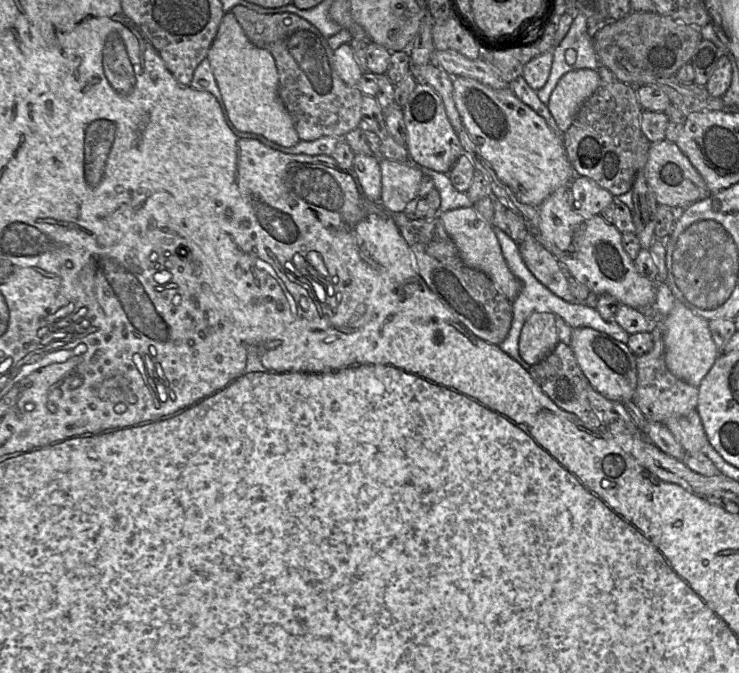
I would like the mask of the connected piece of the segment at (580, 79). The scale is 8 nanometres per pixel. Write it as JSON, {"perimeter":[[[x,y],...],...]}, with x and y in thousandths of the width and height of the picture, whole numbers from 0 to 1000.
{"perimeter":[[[801,103],[773,105],[758,116],[742,162],[760,196],[770,192],[786,158],[815,123],[811,108]]]}

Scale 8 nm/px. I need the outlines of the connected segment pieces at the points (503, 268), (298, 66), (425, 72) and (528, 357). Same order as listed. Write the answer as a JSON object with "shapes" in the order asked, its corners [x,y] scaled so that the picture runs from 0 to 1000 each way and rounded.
{"shapes":[[[[640,308],[608,312],[594,316],[593,322],[620,368],[628,392],[656,406],[690,449],[697,446],[705,432],[705,419],[690,403],[679,379],[668,337],[659,331]]],[[[321,7],[314,19],[336,58],[368,80],[378,111],[378,144],[407,210],[425,210],[440,202],[465,205],[488,187],[493,141],[483,128],[476,129],[463,120],[453,101],[452,76],[426,39],[388,18],[357,22]]],[[[556,88],[555,108],[559,111],[566,125],[578,125],[594,140],[601,155],[606,178],[620,202],[620,196],[625,192],[629,192],[629,189],[625,183],[624,174],[616,156],[612,116],[599,104],[587,98],[586,95],[579,94],[575,97],[562,97],[558,94]]],[[[725,464],[710,477],[702,501],[702,526],[716,542],[733,536],[756,510],[752,468]]]]}

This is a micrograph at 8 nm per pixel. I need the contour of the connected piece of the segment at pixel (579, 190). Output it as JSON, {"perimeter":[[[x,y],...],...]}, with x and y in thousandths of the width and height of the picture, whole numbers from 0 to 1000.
{"perimeter":[[[778,263],[771,279],[778,311],[788,319],[811,319],[817,309],[831,300],[831,293],[825,285],[794,263]]]}

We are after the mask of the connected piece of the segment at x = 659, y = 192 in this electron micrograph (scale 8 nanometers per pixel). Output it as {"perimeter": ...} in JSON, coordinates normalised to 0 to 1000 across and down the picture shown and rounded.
{"perimeter":[[[901,207],[880,214],[871,257],[874,270],[890,303],[900,305],[916,315],[924,315],[939,302],[963,290],[950,262],[920,220]]]}

